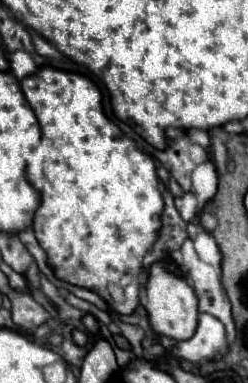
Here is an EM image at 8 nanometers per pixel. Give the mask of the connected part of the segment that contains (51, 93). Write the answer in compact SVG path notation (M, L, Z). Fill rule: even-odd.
M41 67L27 79L21 79L21 89L39 121L41 141L27 155L25 177L41 195L33 217L33 231L41 247L55 267L55 275L73 285L95 289L115 311L133 313L139 305L139 275L141 261L151 251L159 227L163 197L157 189L155 163L149 155L137 149L135 141L125 137L121 129L105 117L101 107L101 93L97 85L85 75L61 71L55 67ZM109 285L123 287L123 301L115 301Z

